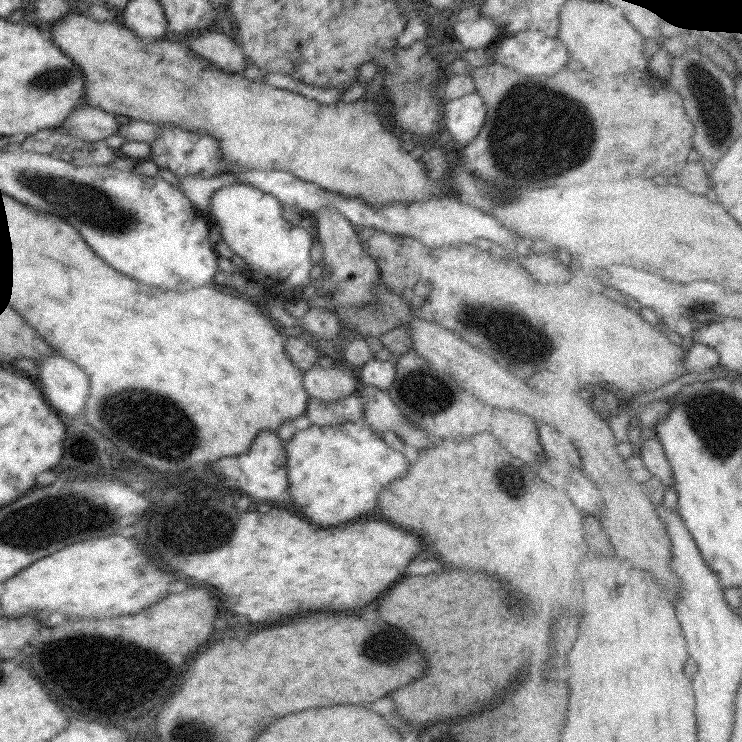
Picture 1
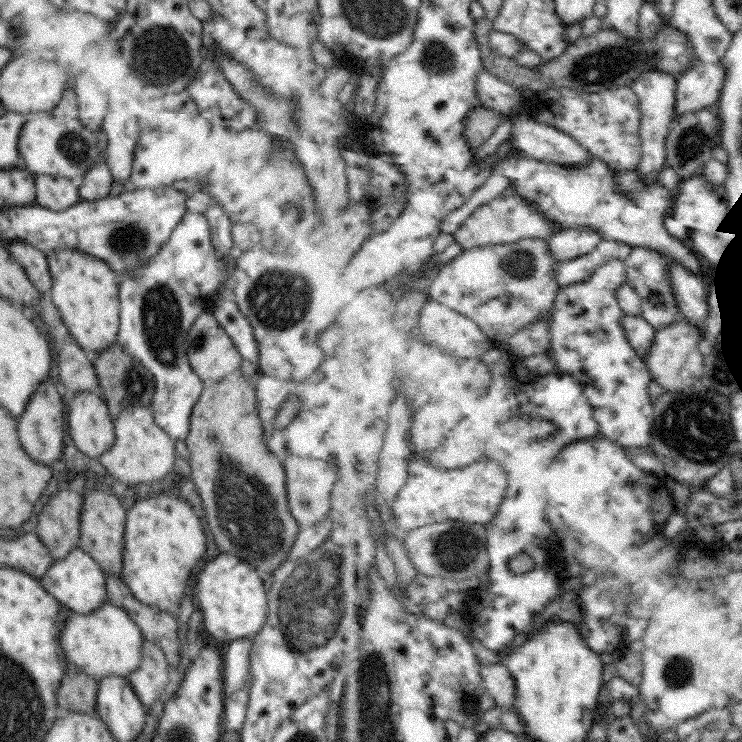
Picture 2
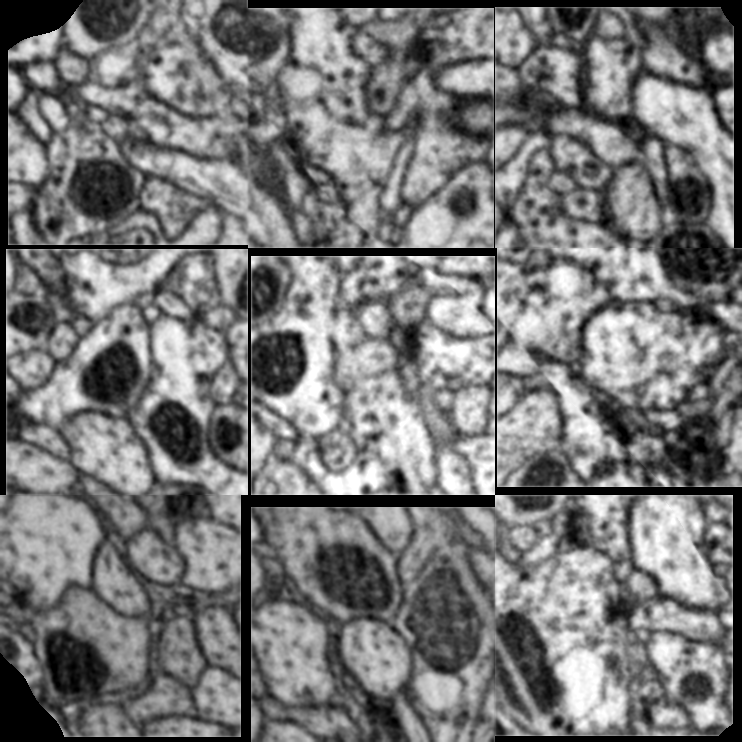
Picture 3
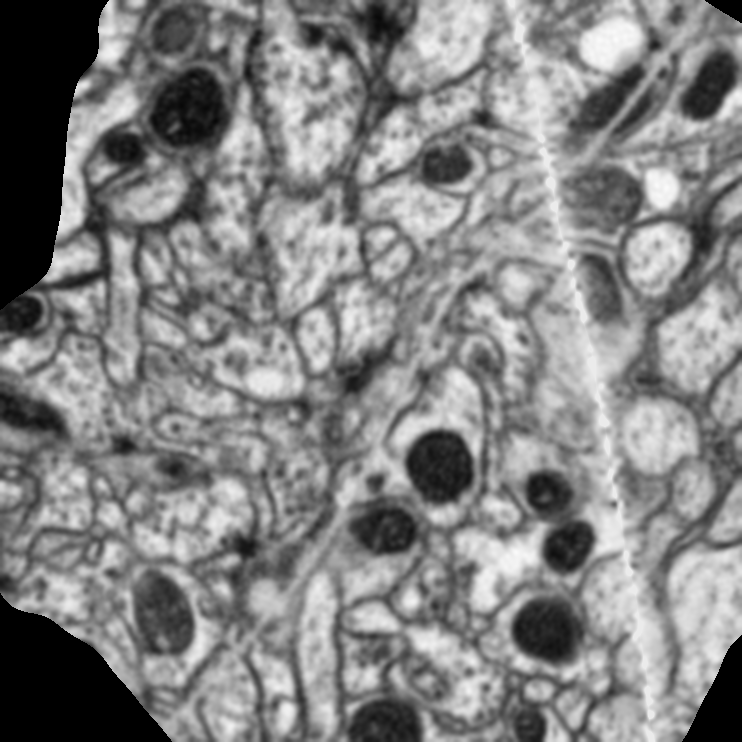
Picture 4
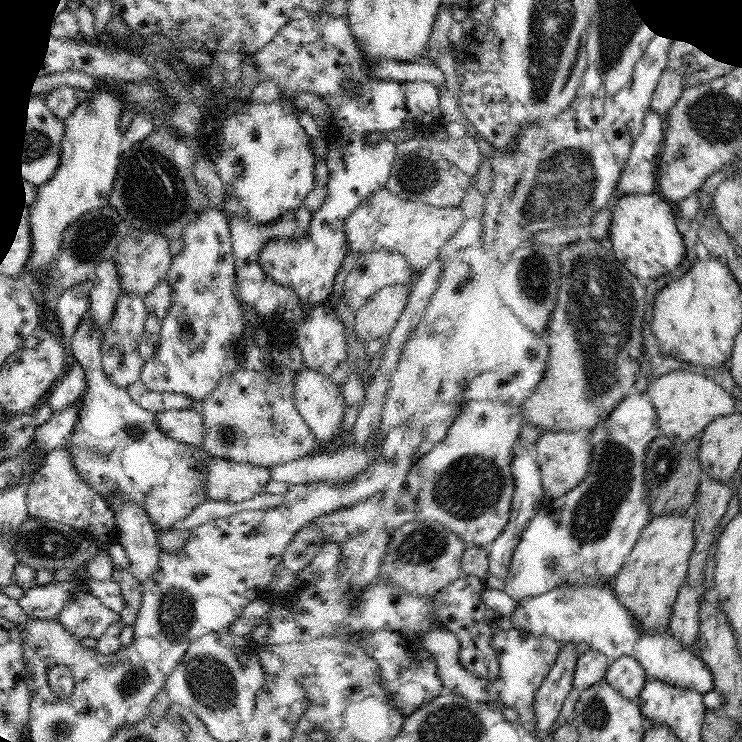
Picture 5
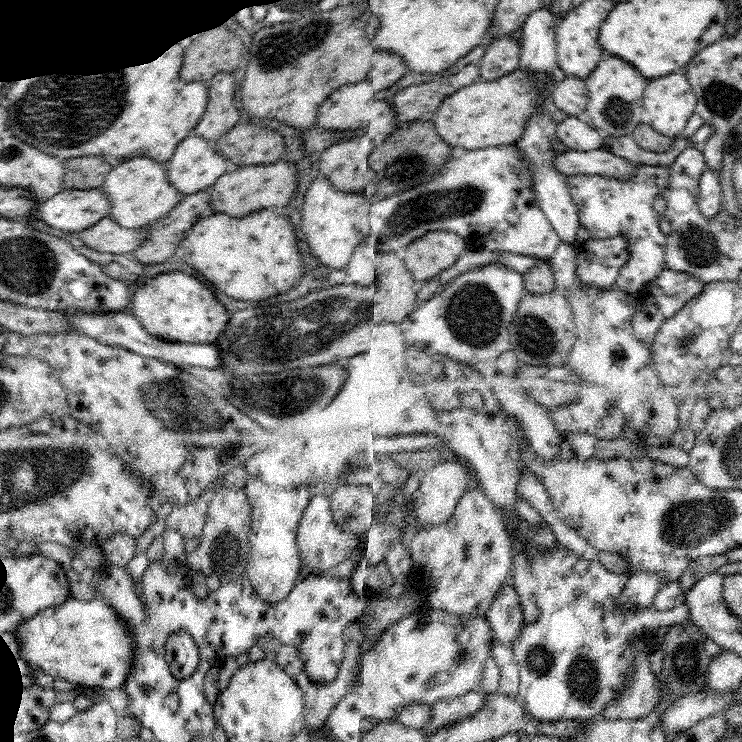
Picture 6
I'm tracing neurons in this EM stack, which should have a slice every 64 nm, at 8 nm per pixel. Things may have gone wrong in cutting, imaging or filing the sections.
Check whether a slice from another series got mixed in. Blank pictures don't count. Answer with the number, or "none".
1

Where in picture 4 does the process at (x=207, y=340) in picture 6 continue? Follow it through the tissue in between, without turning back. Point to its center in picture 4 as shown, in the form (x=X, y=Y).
(x=656, y=253)

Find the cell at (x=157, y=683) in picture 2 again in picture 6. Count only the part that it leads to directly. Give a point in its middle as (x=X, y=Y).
(x=107, y=237)

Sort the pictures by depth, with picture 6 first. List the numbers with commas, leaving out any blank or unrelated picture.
6, 5, 2, 3, 4

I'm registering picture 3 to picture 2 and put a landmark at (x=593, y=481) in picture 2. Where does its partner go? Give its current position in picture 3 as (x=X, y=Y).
(x=632, y=345)

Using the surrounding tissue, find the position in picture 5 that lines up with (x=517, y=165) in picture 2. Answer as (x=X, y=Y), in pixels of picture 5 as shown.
(x=159, y=500)

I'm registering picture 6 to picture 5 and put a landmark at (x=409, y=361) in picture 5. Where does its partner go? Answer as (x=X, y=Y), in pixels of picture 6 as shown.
(x=389, y=424)

